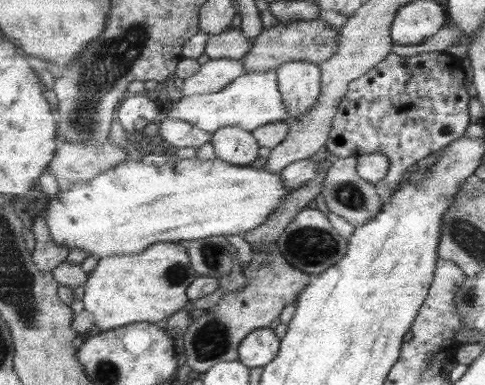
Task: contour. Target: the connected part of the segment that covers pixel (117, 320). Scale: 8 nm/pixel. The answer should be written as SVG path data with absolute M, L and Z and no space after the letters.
M157 242L141 254L103 258L99 261L98 266L89 273L83 299L85 309L95 316L95 323L104 332L140 322L163 324L175 313L184 311L191 301L188 289L200 275L196 269L193 269L192 261L189 249L175 242Z

